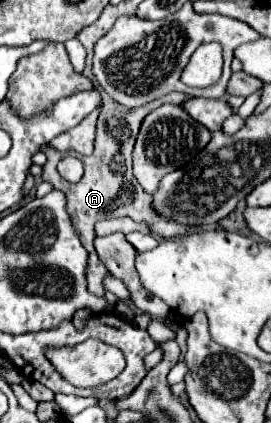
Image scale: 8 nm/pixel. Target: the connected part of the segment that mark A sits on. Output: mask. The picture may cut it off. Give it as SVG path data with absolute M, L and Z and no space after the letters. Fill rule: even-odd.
M98 87L95 89L100 92L101 96L103 95L103 110L101 110L99 120L97 120L95 150L93 150L93 154L91 154L91 156L75 154L75 156L77 156L77 158L81 158L81 160L83 160L83 164L85 164L85 174L83 174L83 178L81 178L77 184L71 184L71 182L67 182L67 180L63 180L63 178L57 174L57 160L59 160L59 158L55 158L55 150L53 150L51 146L45 146L45 148L41 148L41 152L45 152L45 154L47 154L47 164L43 166L43 180L51 182L57 190L61 190L61 192L65 192L65 194L67 194L67 210L69 210L69 214L73 216L73 222L75 222L75 224L77 224L77 228L79 228L81 242L83 242L85 250L89 252L89 264L87 264L87 282L89 282L89 292L91 292L91 294L95 294L95 296L105 296L103 278L109 274L109 270L101 264L101 260L99 260L99 256L97 256L97 252L95 252L95 248L93 248L93 240L95 240L95 230L93 230L93 226L95 226L99 220L109 220L109 218L129 216L129 218L133 218L133 220L137 220L137 222L149 222L149 224L151 224L151 230L153 230L159 238L187 236L187 234L195 232L195 228L193 228L193 226L179 224L179 222L175 222L175 220L171 220L171 218L161 218L161 216L155 212L155 208L153 208L153 196L149 196L149 194L141 188L141 184L135 180L133 170L131 170L131 152L133 152L133 144L135 144L135 140L137 140L137 134L139 134L141 122L143 122L143 118L145 118L149 112L153 112L155 108L159 108L165 100L161 98L161 100L155 100L153 104L145 104L145 106L135 108L135 110L127 110L127 112L125 112L125 110L121 110L121 112L119 112L119 108L121 108L121 106L119 106L113 98L110 96L106 97L105 93L101 93L102 91ZM117 116L121 116L121 118L119 118L119 120L121 120L121 124L107 124L107 120L109 120L109 118L117 118Z

